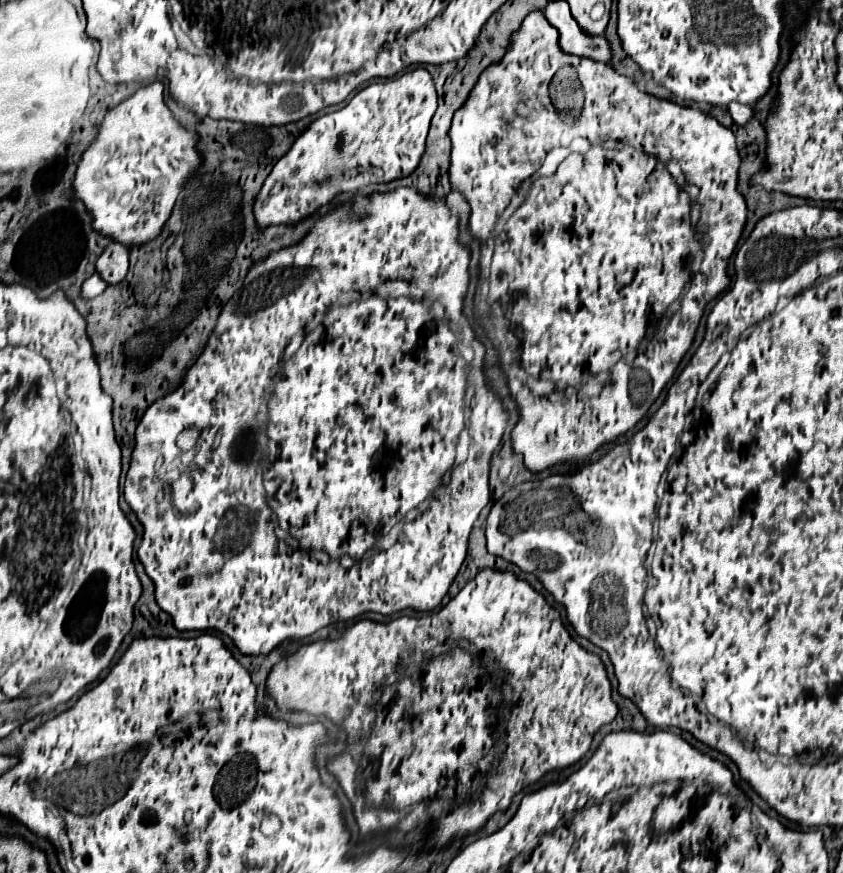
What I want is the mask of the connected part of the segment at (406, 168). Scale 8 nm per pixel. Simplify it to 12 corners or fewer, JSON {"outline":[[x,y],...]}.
{"outline":[[415,69],[315,119],[275,163],[257,225],[411,175],[437,93]]}

